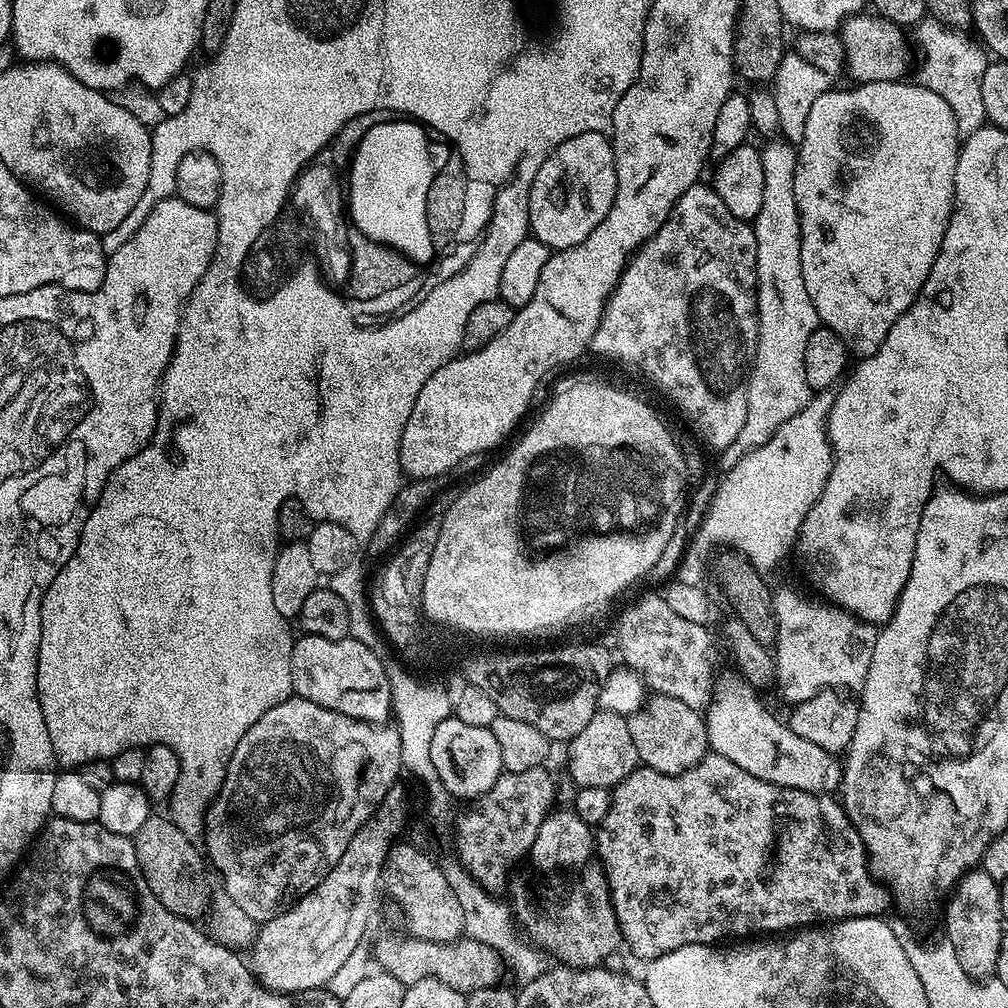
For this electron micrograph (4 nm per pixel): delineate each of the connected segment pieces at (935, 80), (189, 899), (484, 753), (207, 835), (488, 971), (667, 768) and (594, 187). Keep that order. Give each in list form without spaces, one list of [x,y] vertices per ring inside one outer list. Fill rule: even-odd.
[[[929,14],[915,25],[914,32],[920,39],[915,83],[934,90],[934,94],[939,94],[950,105],[950,110],[954,110],[954,122],[961,137],[974,134],[974,130],[985,127],[982,74],[986,74],[986,66],[990,63],[989,53],[967,31],[952,28]]]
[[[159,814],[150,815],[135,832],[131,841],[139,869],[142,870],[146,884],[150,892],[158,898],[158,902],[175,916],[197,918],[196,916],[203,914],[204,907],[208,904],[208,884],[204,881],[205,861],[202,856],[200,861],[195,846],[188,841],[189,833],[177,824]]]
[[[455,718],[444,720],[437,726],[431,742],[430,758],[433,759],[438,777],[452,798],[480,796],[490,790],[490,786],[494,786],[496,779],[504,772],[502,750],[498,750],[498,742],[492,729],[469,726],[468,723]]]
[[[293,695],[287,700],[283,700],[278,706],[274,706],[270,710],[266,710],[266,714],[262,714],[262,718],[258,718],[258,722],[254,722],[254,726],[250,726],[250,730],[246,730],[246,734],[242,734],[242,742],[238,742],[238,746],[232,752],[232,757],[228,763],[228,769],[224,775],[224,781],[220,787],[219,792],[216,794],[215,800],[212,801],[208,806],[206,815],[202,820],[202,833],[204,832],[204,844],[208,847],[207,859],[210,861],[212,859],[212,864],[214,867],[220,871],[220,876],[224,879],[224,889],[222,889],[223,895],[229,896],[231,900],[238,906],[238,910],[242,910],[251,920],[257,922],[263,922],[274,918],[277,914],[282,911],[285,907],[286,902],[295,901],[297,898],[304,896],[310,890],[314,890],[314,886],[318,886],[318,882],[322,882],[322,878],[327,874],[331,868],[338,862],[338,858],[342,858],[342,854],[346,854],[346,846],[350,846],[350,838],[354,838],[354,834],[358,829],[369,820],[374,813],[376,813],[376,808],[382,802],[382,798],[391,790],[392,785],[397,783],[398,777],[396,776],[402,772],[402,767],[400,763],[400,736],[395,727],[388,728],[384,724],[367,724],[364,720],[355,720],[350,718],[346,714],[338,714],[334,710],[326,710],[322,706],[318,706],[314,702],[309,700],[303,700],[301,696]]]
[[[384,936],[376,944],[379,971],[388,972],[398,982],[410,985],[426,978],[438,979],[454,990],[470,993],[474,990],[495,988],[501,983],[506,967],[499,952],[480,941],[461,938],[450,942],[426,942],[400,936]]]
[[[653,695],[647,701],[646,707],[633,712],[627,717],[627,721],[630,726],[630,738],[634,738],[634,746],[638,749],[640,764],[662,774],[682,774],[710,751],[704,716],[697,709],[686,706],[686,702],[678,702],[678,698]]]
[[[603,132],[578,134],[559,144],[538,166],[528,199],[531,235],[549,250],[578,246],[590,238],[590,230],[610,214],[616,197],[616,159],[612,141]]]

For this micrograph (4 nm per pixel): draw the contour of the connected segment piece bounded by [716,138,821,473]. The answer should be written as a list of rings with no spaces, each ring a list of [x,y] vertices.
[[[783,138],[769,139],[768,145],[763,145],[760,157],[762,158],[762,175],[763,175],[763,193],[762,193],[762,210],[758,210],[755,221],[752,224],[752,229],[756,235],[756,317],[758,318],[758,338],[756,339],[756,356],[752,359],[752,371],[748,373],[748,393],[746,394],[746,422],[742,422],[742,430],[738,430],[738,438],[734,438],[734,442],[728,448],[719,449],[716,464],[720,467],[721,473],[734,470],[734,466],[743,456],[750,454],[750,450],[758,450],[758,446],[762,446],[766,442],[770,442],[770,438],[774,434],[774,430],[778,430],[778,426],[782,426],[782,422],[786,422],[789,418],[794,418],[794,414],[798,414],[798,410],[802,410],[808,405],[809,400],[814,395],[814,389],[806,382],[806,342],[810,342],[810,334],[814,334],[814,330],[821,327],[820,319],[818,318],[818,310],[814,310],[814,302],[810,302],[810,293],[806,291],[806,282],[802,282],[802,258],[800,257],[800,215],[798,214],[798,202],[794,198],[794,170],[796,169],[796,153],[797,149]]]

